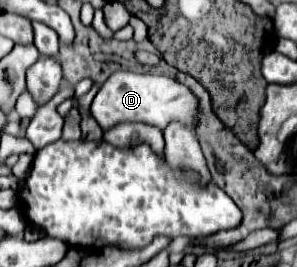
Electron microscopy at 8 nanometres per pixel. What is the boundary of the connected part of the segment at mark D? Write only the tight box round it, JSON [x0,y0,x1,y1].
[91,70,199,130]

